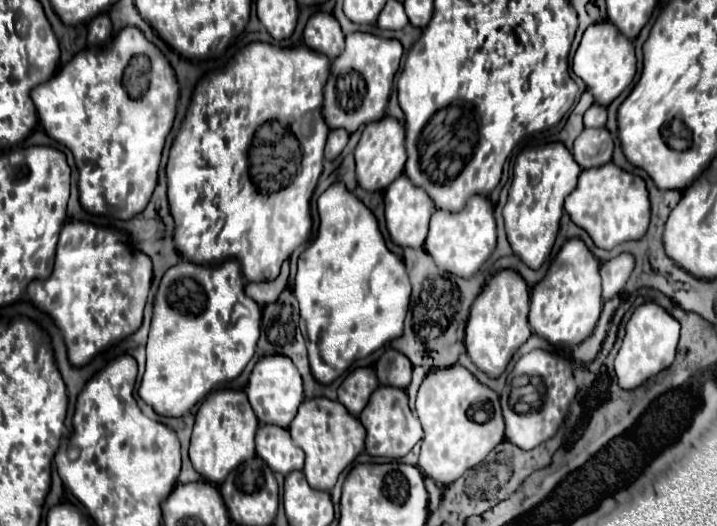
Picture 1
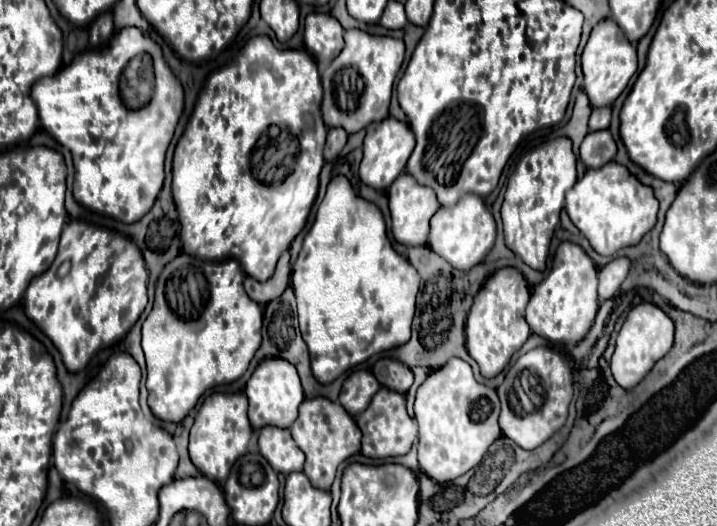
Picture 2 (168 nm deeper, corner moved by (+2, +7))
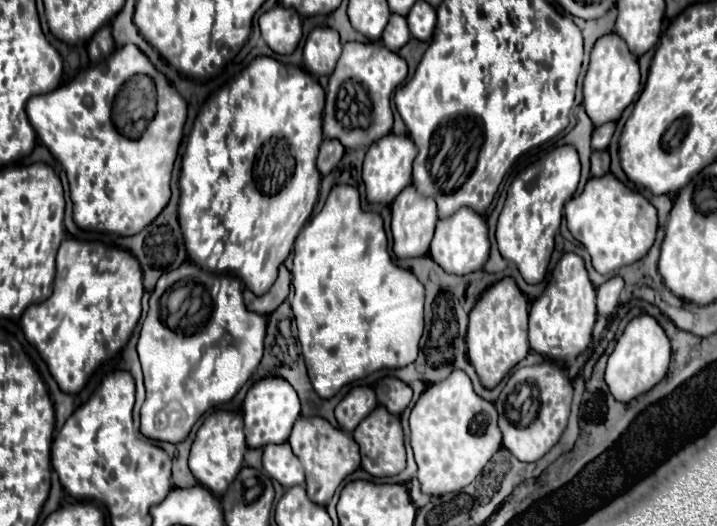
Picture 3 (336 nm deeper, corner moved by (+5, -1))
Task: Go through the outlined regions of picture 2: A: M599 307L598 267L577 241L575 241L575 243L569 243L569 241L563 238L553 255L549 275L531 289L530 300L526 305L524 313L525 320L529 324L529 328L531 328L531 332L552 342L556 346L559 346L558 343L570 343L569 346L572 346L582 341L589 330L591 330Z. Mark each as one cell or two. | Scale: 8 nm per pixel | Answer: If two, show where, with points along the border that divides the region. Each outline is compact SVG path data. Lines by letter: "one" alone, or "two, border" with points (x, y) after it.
A: one

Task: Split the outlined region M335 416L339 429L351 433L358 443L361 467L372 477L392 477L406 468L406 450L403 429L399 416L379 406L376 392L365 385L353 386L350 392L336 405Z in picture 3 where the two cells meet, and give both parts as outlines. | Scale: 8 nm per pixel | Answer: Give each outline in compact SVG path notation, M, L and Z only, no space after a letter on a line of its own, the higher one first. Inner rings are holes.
M365 385L353 386L350 392L336 405L335 416L339 429L354 432L364 418L372 414L379 406L376 392Z
M377 406L376 410L364 418L359 427L352 432L351 435L359 446L361 467L372 477L392 477L406 468L405 441L400 423L399 416L389 413L385 407Z

